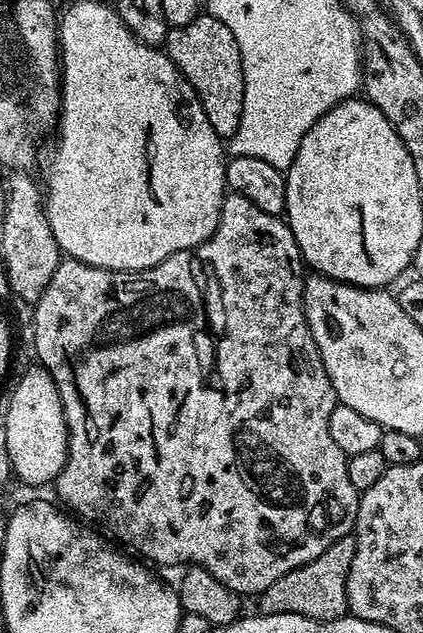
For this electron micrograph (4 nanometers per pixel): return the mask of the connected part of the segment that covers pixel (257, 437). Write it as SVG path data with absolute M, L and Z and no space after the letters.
M228 192L223 198L219 225L215 228L209 240L202 241L200 245L196 245L193 249L177 251L161 263L157 263L148 269L137 269L134 273L126 273L125 271L93 267L70 259L60 260L57 271L53 271L53 279L49 279L49 287L45 287L45 291L39 296L39 300L34 302L35 318L31 321L31 329L35 332L35 353L39 356L38 364L47 369L53 383L57 383L57 391L61 395L61 407L65 411L65 419L67 420L67 462L63 464L63 470L59 472L59 476L53 482L53 488L59 492L60 499L58 498L58 500L76 518L82 519L92 526L100 525L100 527L95 526L100 530L108 529L120 541L120 543L118 542L120 546L128 545L128 547L123 547L130 550L132 554L140 553L140 555L135 555L140 558L148 557L148 559L143 559L148 562L156 561L159 565L184 564L183 566L186 566L188 563L199 565L217 579L221 579L221 583L225 583L225 587L229 587L233 592L240 595L263 593L265 587L269 587L269 583L273 583L277 579L281 579L281 575L285 575L289 571L317 559L317 555L321 555L321 551L325 551L333 543L337 543L337 539L348 536L355 527L361 493L360 490L353 487L353 483L349 483L348 457L343 454L341 447L337 447L337 443L333 443L333 435L329 435L329 415L333 415L333 407L337 403L337 398L333 383L329 379L321 355L317 351L317 343L313 343L313 335L309 331L305 319L305 311L303 310L304 280L305 266L303 257L299 254L295 236L291 228L287 226L286 220L282 216L274 217L265 211L261 211L261 207L253 207L253 203L249 203L249 199L232 192Z

